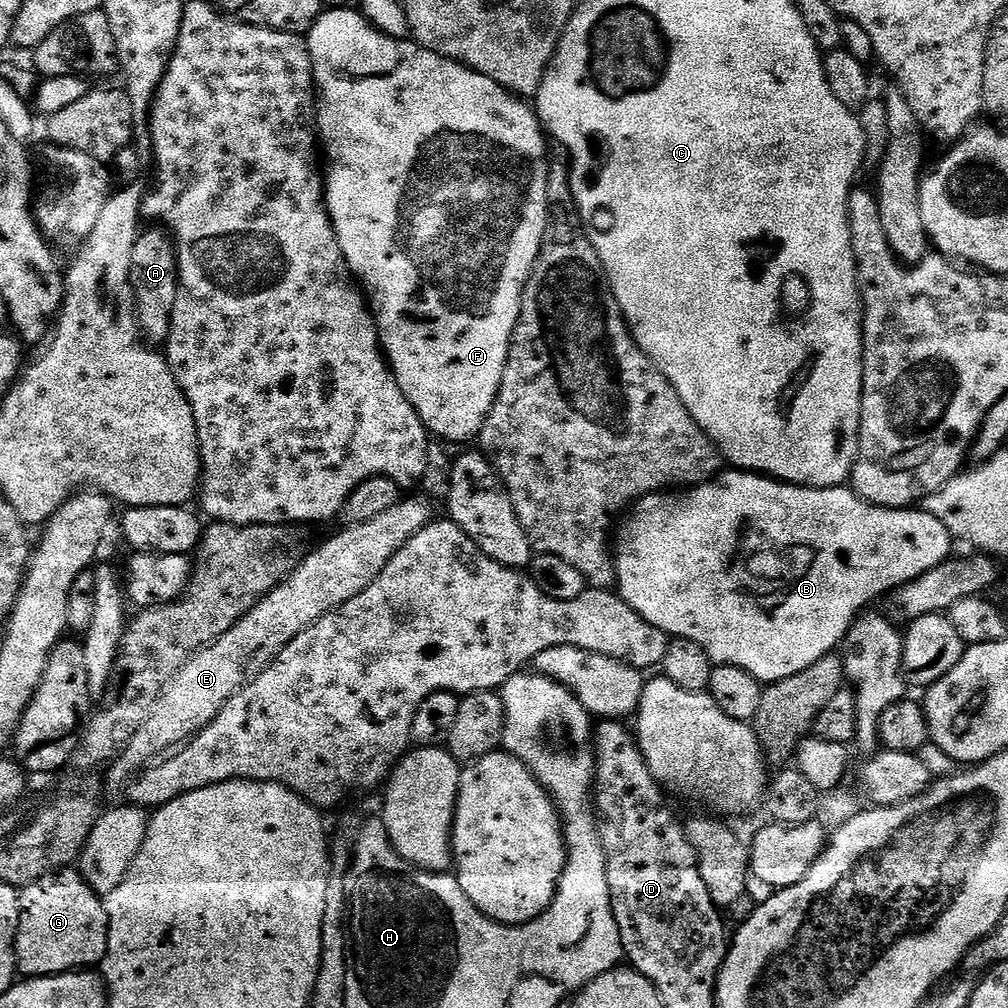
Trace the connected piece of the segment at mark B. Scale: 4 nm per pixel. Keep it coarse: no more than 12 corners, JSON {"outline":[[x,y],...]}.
{"outline":[[724,470],[614,536],[620,599],[765,685],[934,570],[934,514]]}

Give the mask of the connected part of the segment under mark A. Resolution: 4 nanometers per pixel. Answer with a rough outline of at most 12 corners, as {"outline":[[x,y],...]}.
{"outline":[[148,226],[130,254],[141,333],[170,334],[181,289],[171,232]]}

